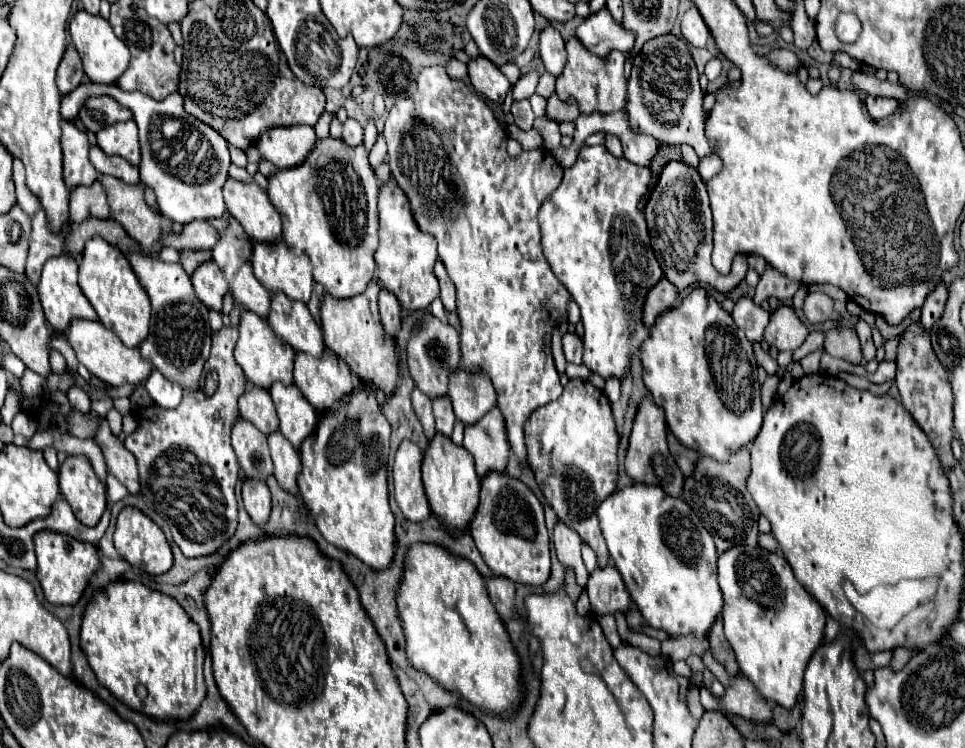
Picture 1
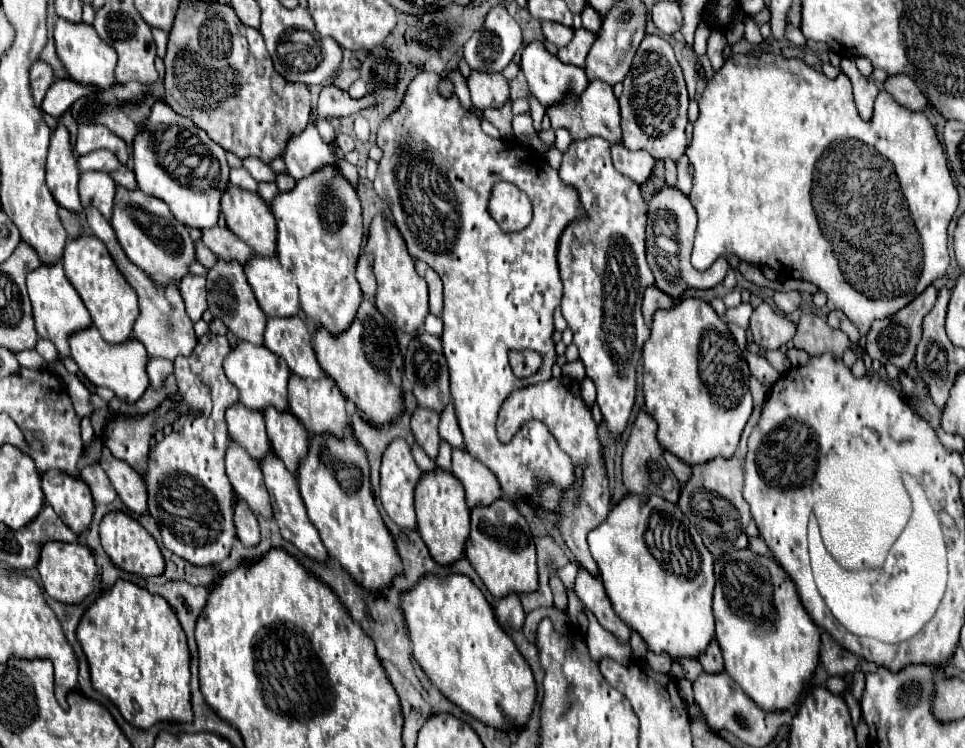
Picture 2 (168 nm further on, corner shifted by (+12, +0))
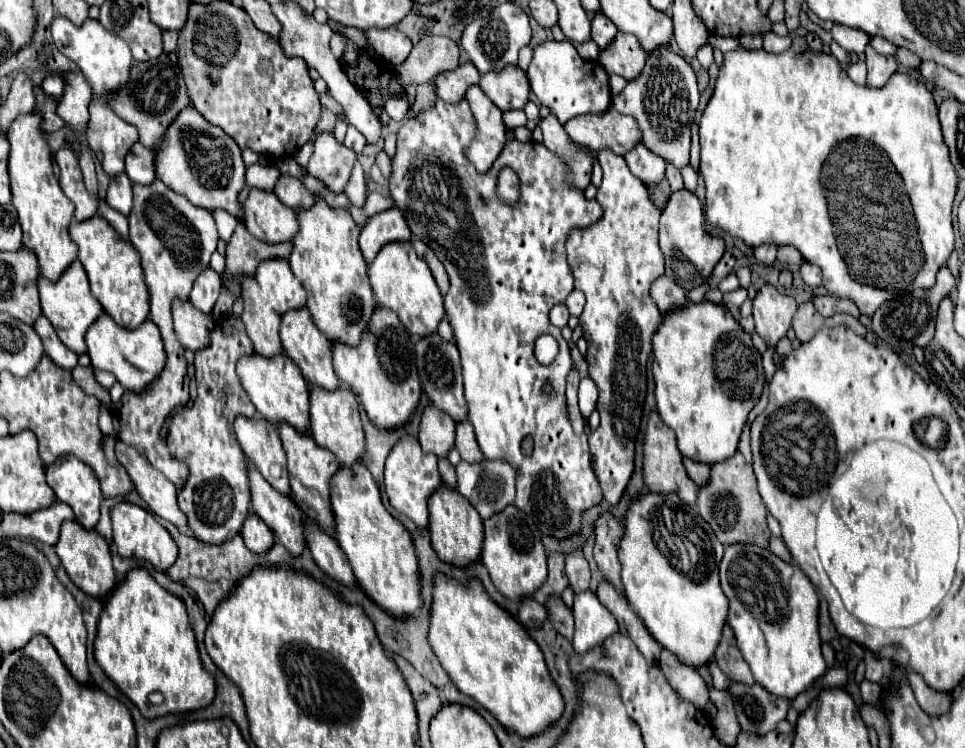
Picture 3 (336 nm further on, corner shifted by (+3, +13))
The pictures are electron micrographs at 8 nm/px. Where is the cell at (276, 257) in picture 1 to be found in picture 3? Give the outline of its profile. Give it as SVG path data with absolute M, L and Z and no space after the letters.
M267 259L259 263L255 279L259 283L261 297L279 315L305 307L303 285L297 283L285 259Z

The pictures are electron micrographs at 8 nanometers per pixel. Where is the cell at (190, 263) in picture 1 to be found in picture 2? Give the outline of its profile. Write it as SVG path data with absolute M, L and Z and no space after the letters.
M196 242L194 248L196 248L196 260L198 260L206 270L210 268L210 264L214 264L214 262L218 260L218 256L216 256L210 248L206 248L202 242Z

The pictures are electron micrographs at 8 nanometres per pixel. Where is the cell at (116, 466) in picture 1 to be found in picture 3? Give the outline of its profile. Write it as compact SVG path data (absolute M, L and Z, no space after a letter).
M117 441L115 455L117 455L117 461L127 469L129 477L135 483L137 493L145 499L151 511L171 521L177 529L185 531L187 517L183 515L183 511L179 511L175 485L169 479L165 479L159 471L155 471L155 467L151 467L147 459L139 455L139 451L135 451L133 447L127 447L123 441Z

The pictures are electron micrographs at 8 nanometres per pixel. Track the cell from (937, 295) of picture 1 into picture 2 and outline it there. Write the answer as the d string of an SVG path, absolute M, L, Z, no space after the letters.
M928 286L920 296L916 296L898 314L890 316L886 320L876 320L870 328L870 332L868 332L868 344L866 344L866 352L870 354L870 358L880 360L884 366L894 364L894 366L904 370L914 360L916 346L918 346L920 336L922 336L922 320L932 310L932 306L936 302L936 296L938 296L938 290L934 286Z

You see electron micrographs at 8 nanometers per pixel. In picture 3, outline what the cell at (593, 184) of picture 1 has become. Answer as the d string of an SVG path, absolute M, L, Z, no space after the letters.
M601 151L597 159L603 169L597 195L601 197L605 215L591 227L571 233L567 257L575 287L581 289L587 299L579 325L589 345L589 377L599 389L597 411L601 423L589 433L589 451L605 501L615 507L635 469L635 439L647 389L647 357L651 353L651 337L663 319L649 295L649 287L663 275L665 259L657 241L661 211L649 199L647 187L631 175L623 157Z

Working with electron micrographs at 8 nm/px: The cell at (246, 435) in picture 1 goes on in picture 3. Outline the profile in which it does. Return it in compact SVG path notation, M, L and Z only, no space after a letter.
M249 465L249 481L253 513L263 519L291 555L301 555L305 549L305 521L299 507L295 507L287 495L279 495L267 481L263 481L263 475L259 475L253 465Z

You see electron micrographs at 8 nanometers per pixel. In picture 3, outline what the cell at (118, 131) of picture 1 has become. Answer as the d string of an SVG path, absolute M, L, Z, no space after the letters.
M91 99L87 137L91 149L95 153L103 153L101 167L109 177L125 171L125 155L139 139L137 129L115 115L101 99Z

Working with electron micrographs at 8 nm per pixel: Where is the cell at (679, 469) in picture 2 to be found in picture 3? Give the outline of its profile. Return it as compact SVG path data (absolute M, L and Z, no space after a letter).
M683 459L683 463L685 463L687 475L697 483L697 487L705 487L707 479L711 479L711 467L697 463L697 461L691 461L691 459Z

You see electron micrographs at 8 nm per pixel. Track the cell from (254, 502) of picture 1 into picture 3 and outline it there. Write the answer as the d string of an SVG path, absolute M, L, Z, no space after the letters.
M257 515L247 517L247 521L243 523L243 529L241 529L241 537L245 541L245 547L249 551L255 551L257 555L263 555L263 551L269 551L275 543L273 533Z

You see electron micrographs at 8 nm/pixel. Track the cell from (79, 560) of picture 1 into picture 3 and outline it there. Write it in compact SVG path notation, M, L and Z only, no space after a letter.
M67 521L61 527L61 537L55 547L67 575L81 591L93 597L105 597L111 593L111 589L115 587L115 569L111 563L109 543L99 533L85 531L77 521Z

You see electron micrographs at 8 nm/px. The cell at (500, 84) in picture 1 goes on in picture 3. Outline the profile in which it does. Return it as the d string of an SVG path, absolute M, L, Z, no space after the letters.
M505 67L501 73L483 75L479 87L501 109L523 109L529 101L529 81L519 67Z

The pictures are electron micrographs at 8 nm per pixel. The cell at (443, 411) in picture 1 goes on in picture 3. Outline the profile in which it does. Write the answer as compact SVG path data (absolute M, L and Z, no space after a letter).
M429 405L421 417L419 443L423 451L435 453L437 457L447 457L455 445L455 421L447 413Z

